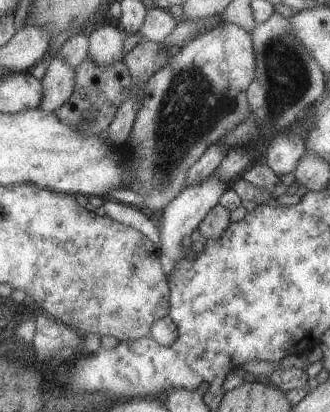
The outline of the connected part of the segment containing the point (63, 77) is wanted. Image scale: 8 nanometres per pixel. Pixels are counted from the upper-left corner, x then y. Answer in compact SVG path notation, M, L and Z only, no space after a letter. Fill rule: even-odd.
M59 55L49 61L41 80L43 87L41 109L54 113L69 100L75 86L75 73L75 69L65 63Z

